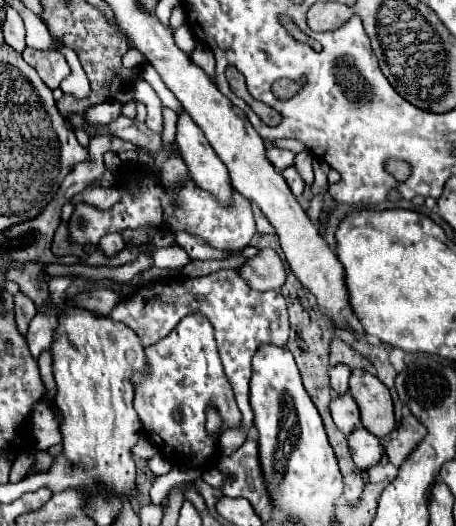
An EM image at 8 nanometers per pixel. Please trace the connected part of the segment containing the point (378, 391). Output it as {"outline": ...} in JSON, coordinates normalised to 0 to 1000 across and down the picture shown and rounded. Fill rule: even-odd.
{"outline":[[[774,703],[765,722],[765,749],[792,779],[792,806],[822,825],[844,833],[866,814],[862,764],[849,734],[805,703]]]}

